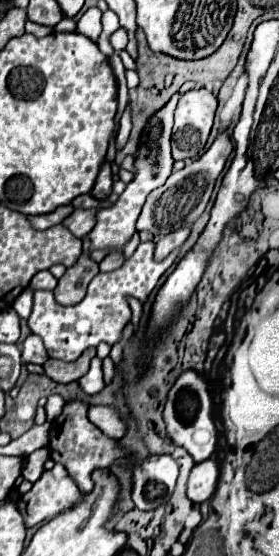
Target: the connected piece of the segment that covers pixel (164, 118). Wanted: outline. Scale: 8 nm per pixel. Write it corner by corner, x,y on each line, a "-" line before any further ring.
175,93
149,121
147,121
147,127
143,131
143,137
139,141
139,147
137,147
137,155
135,155
135,175
133,175
133,181
127,183
125,191
119,195
119,199
111,205
111,207
103,207
103,209
97,209
95,213
95,227
91,229
91,233
87,235
91,245
95,249
105,249
105,251
123,251
123,247
127,245
127,241
137,233
135,229
135,221
141,213
141,207
147,199
147,195
157,189
159,185
163,185
167,181
167,177
171,175
171,169
173,169
173,157
171,157
171,127
173,127
173,111
175,111
175,105
177,105
177,99
179,99
179,93

